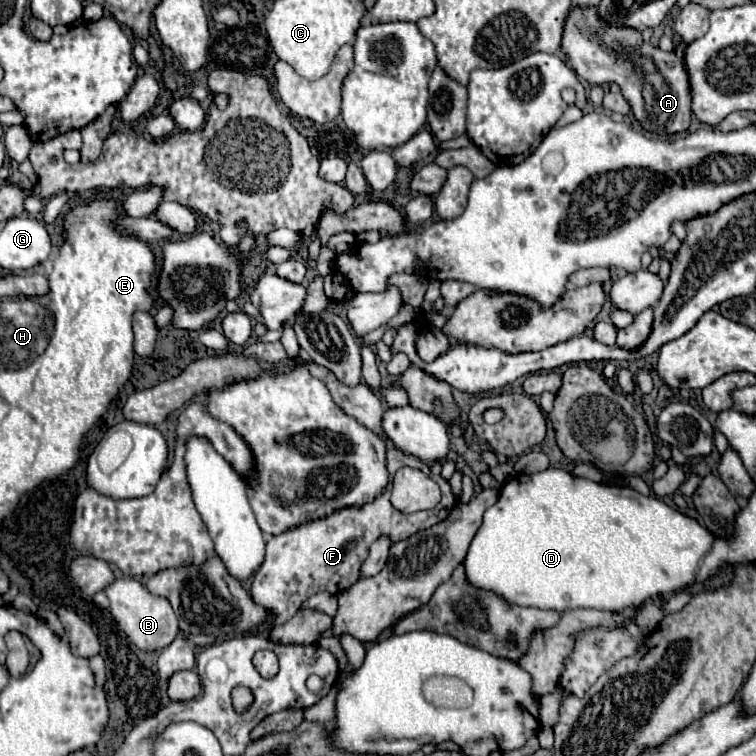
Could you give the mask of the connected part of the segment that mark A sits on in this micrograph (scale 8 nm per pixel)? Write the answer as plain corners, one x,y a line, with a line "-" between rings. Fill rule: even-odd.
596,7
570,11
564,27
562,51
574,71
588,83
616,83
642,129
658,135
674,135
690,127
688,77
676,53
666,53
644,43
642,35
634,29
608,27
600,21

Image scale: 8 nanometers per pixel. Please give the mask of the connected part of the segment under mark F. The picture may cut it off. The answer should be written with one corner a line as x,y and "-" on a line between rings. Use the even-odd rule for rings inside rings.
390,447
386,459
390,475
394,475
404,465
416,467
430,475
442,489
442,501
434,509
396,517
396,509
390,503
390,487
386,487
386,491
372,503
366,503
362,507
344,507
328,517
298,525
294,529
288,529
286,533
270,537
266,543
266,559
252,579
252,599
258,605
270,609
276,615
278,625
286,623
300,609
302,601
306,601
314,593
328,591
332,595
338,595
346,591
350,585
354,585
358,581
358,569
362,561
368,557
368,549
376,539
388,537
392,543
408,539
418,529
432,527
434,523
446,519
450,509
458,505
458,497
452,493
450,483
442,475
432,475
430,467
418,457

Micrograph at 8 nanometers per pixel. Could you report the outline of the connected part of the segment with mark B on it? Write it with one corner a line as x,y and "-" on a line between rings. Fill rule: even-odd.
132,577
116,579
106,587
106,595
110,599
110,613
120,625
120,629
128,635
128,639
142,651
160,651
168,647
178,635
178,619
172,611
172,605
164,597
152,595
140,581

